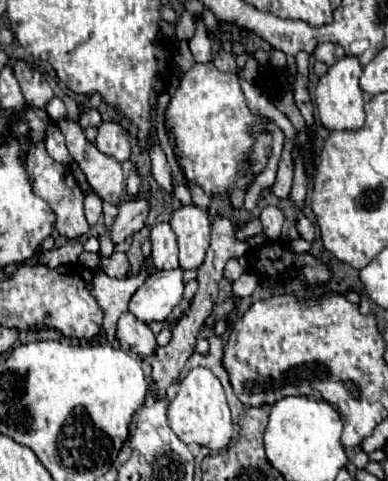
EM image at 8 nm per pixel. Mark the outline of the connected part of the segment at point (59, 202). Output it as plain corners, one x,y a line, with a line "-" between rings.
42,142
30,146
28,156
26,156
26,168
28,168
30,180
32,180
32,186
34,186
34,194
38,194
42,200
46,200
50,204
50,208
54,210
56,230
60,232
60,236
66,236
66,238
72,240
72,238
78,238
78,236
86,234
90,230
90,226
86,222
84,208
82,208
84,194
82,194
78,182
74,180
70,168
58,164
56,160
52,160

